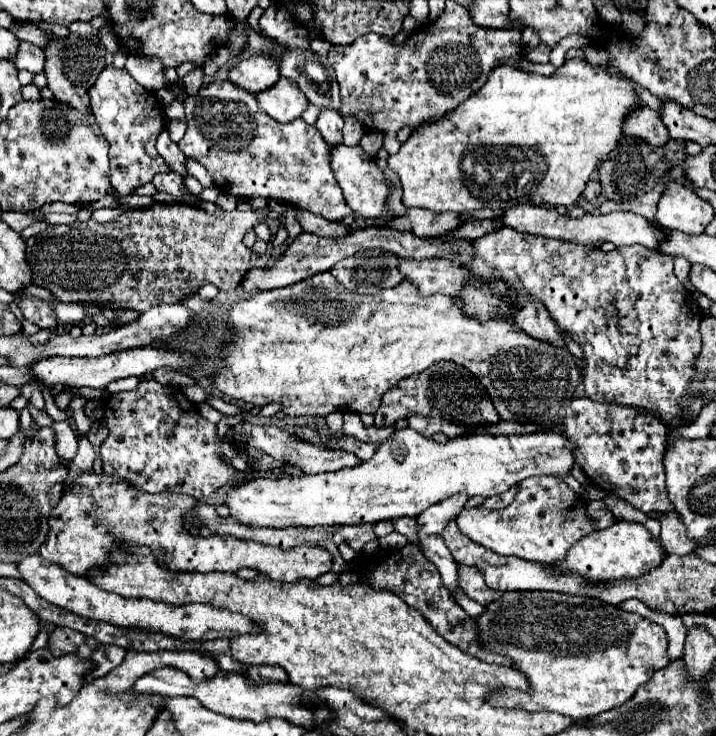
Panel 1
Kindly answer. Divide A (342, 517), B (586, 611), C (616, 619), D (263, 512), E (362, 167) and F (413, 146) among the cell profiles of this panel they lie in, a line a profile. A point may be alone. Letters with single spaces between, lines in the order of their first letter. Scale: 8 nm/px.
A D
B C
E
F

